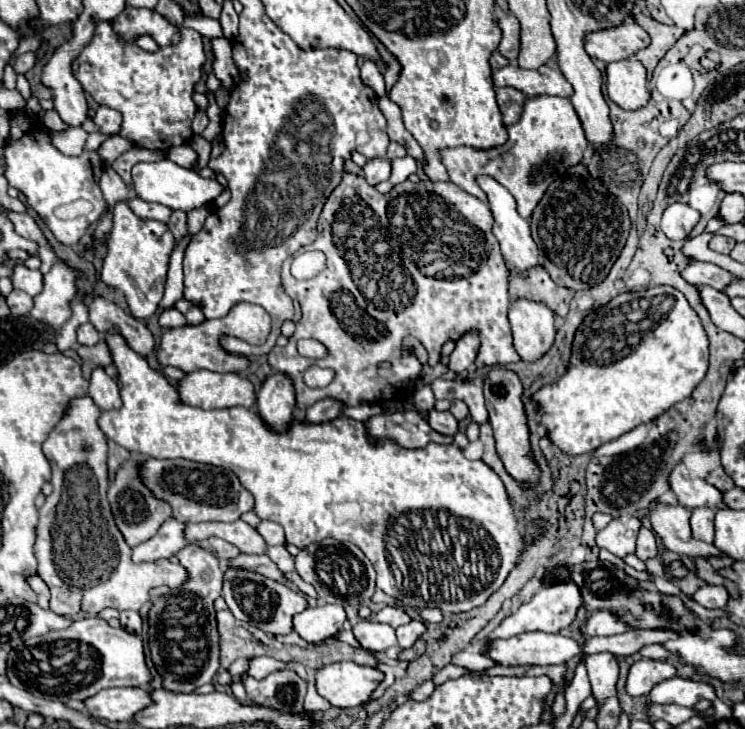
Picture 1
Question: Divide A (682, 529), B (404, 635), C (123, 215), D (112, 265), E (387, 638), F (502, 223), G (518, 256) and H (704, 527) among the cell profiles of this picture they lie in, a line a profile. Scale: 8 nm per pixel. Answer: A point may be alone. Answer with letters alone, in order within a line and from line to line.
A
B
C D
E
F G
H

